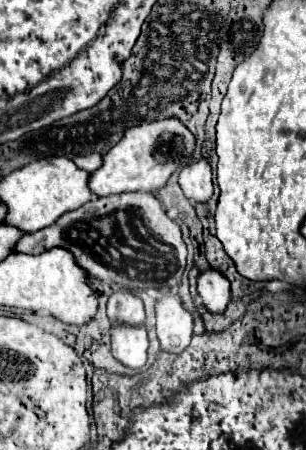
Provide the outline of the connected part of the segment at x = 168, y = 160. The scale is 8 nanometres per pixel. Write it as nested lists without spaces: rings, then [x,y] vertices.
[[[165,119],[143,123],[125,131],[125,137],[103,157],[103,165],[89,175],[89,189],[97,197],[107,197],[127,191],[153,191],[165,185],[167,177],[183,163],[191,161],[195,137],[181,121]]]

